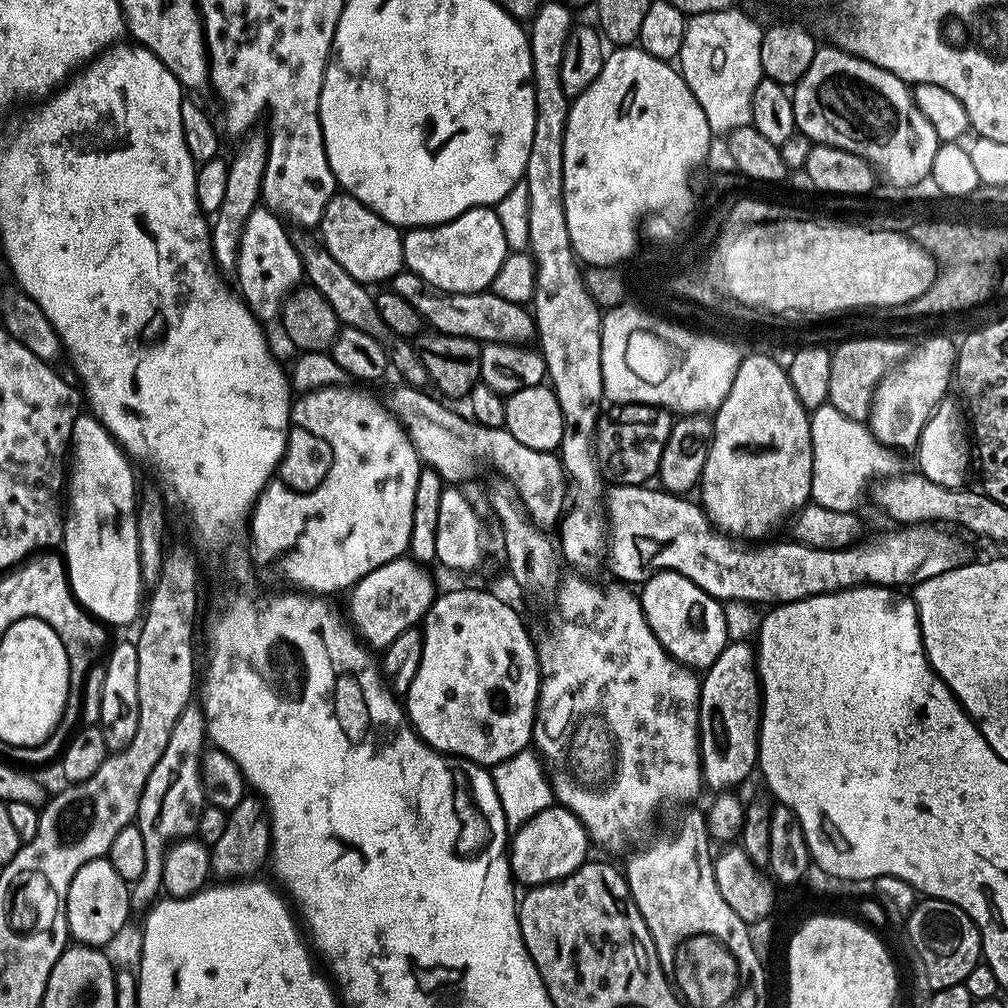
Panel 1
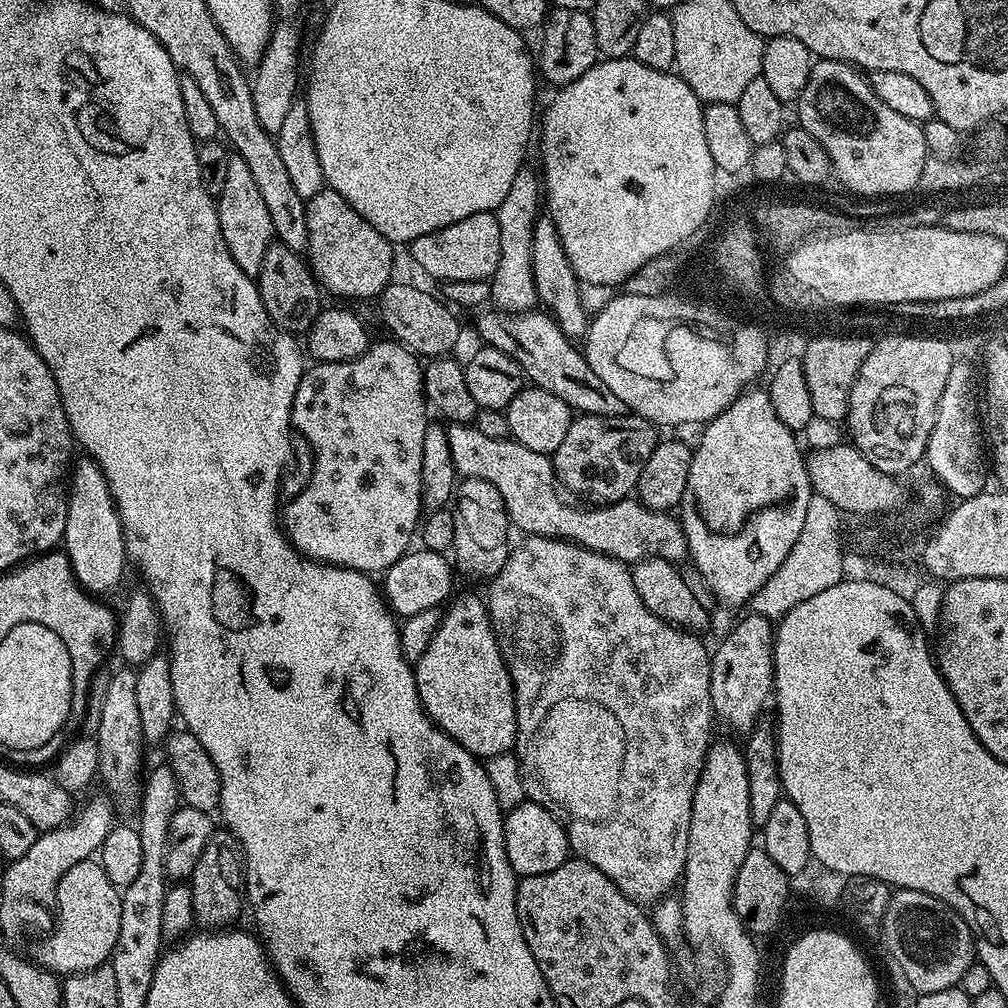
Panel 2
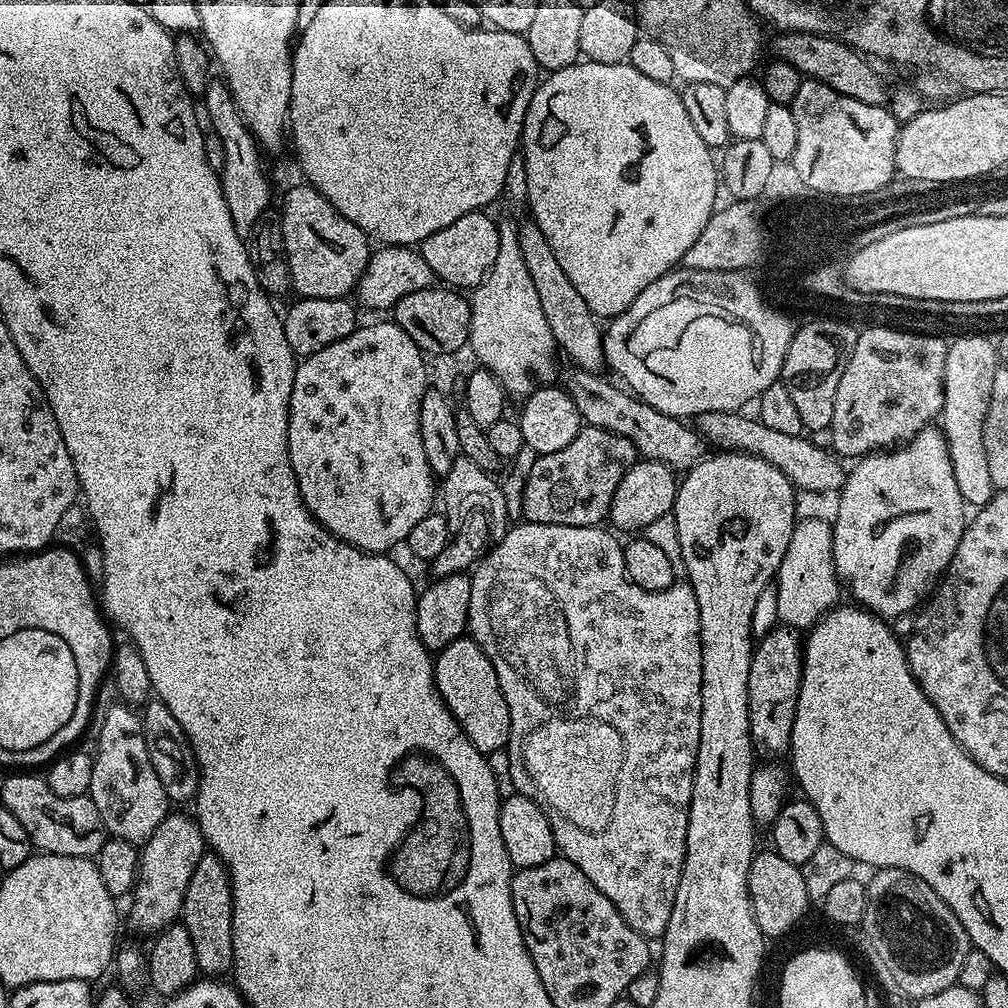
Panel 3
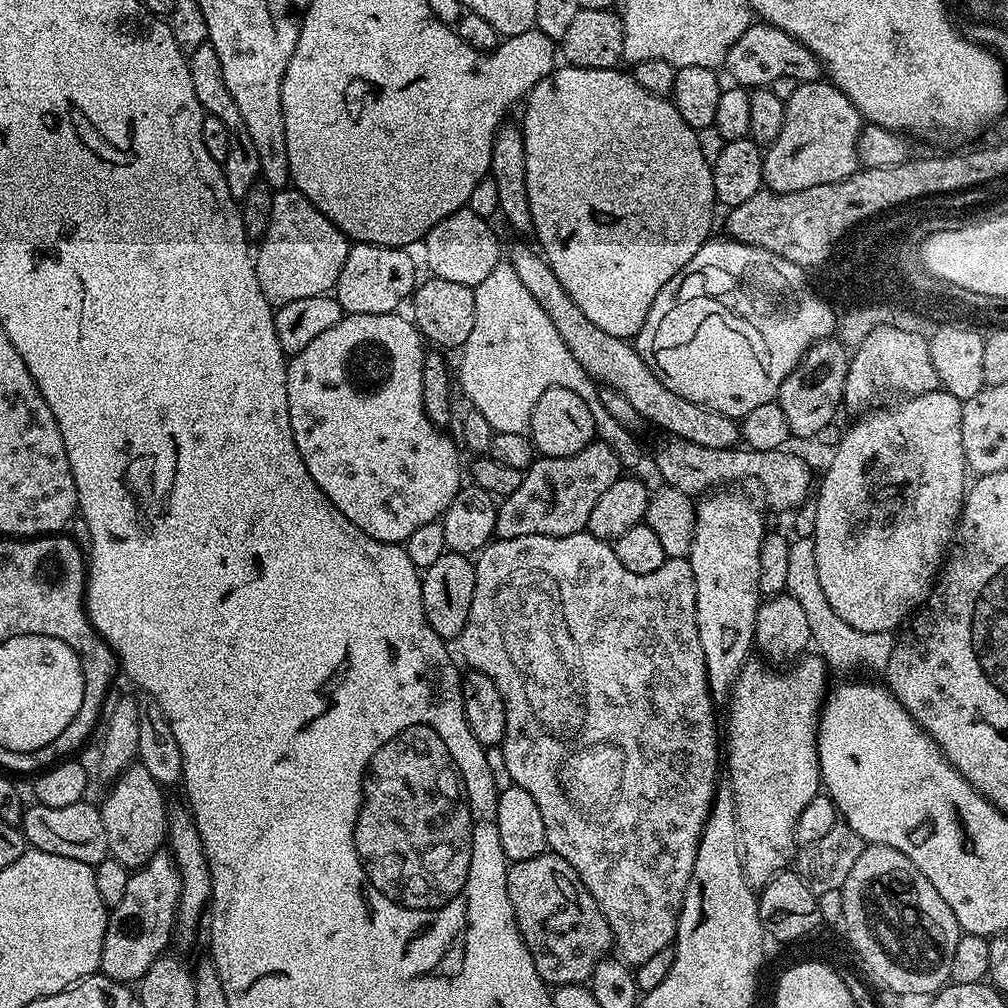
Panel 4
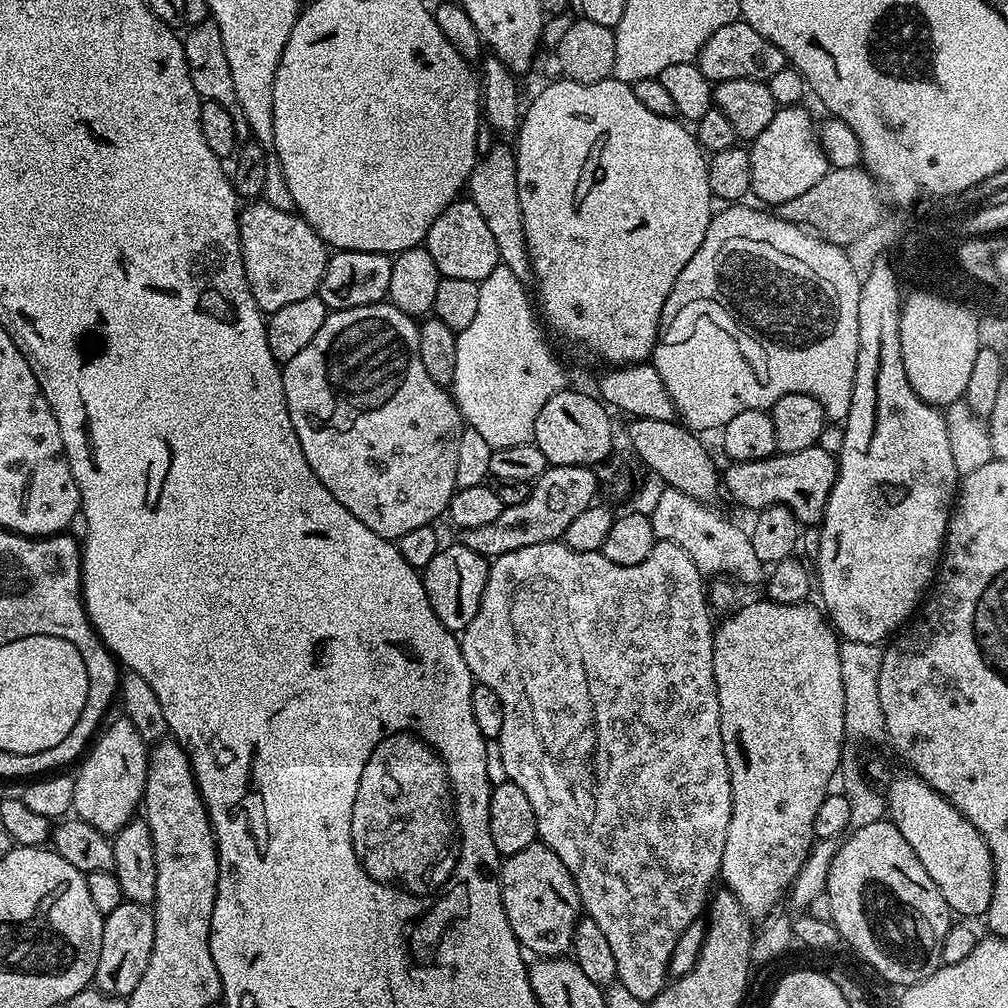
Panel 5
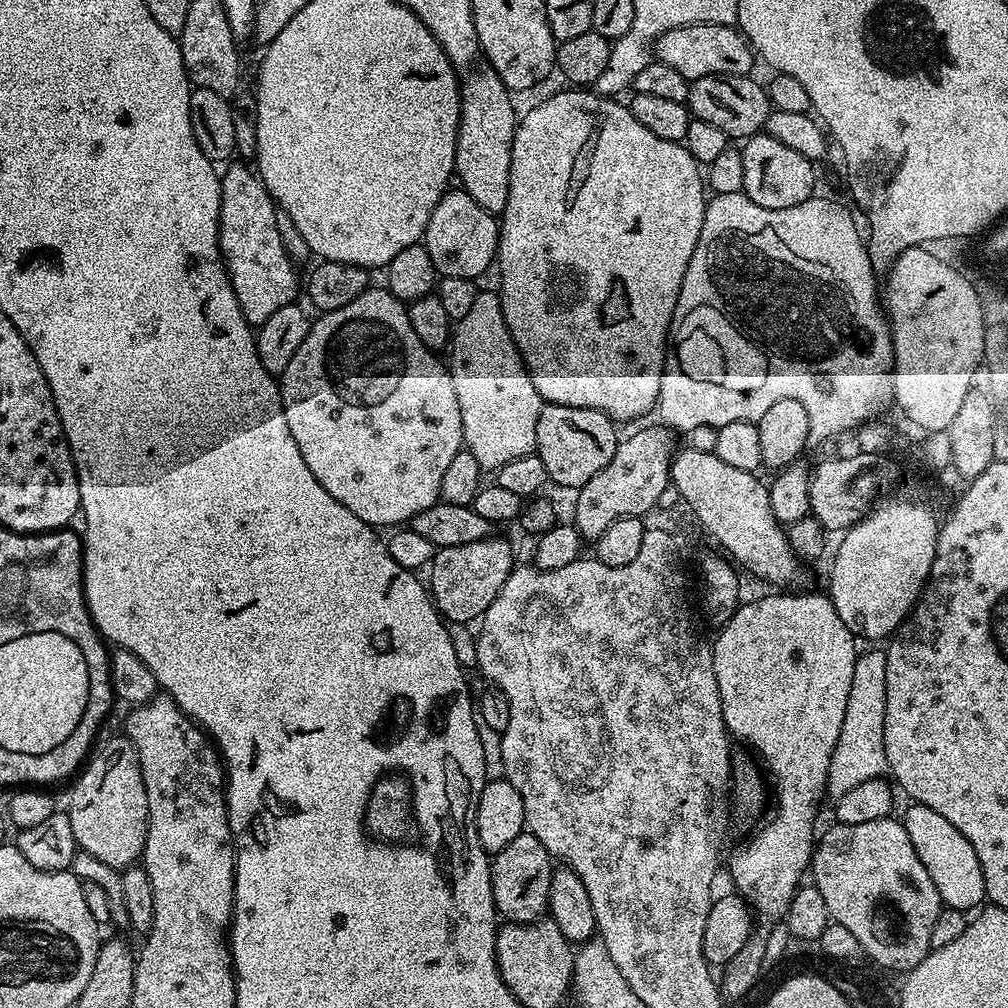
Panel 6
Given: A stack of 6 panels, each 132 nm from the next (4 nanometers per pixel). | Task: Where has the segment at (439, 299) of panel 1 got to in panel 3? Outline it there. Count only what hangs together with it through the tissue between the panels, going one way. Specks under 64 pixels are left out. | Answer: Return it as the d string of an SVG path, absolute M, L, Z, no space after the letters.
M572 370L562 381L564 391L568 393L574 406L578 406L578 414L587 427L601 428L626 438L643 459L662 462L677 474L687 472L704 459L706 441L695 427L687 428L683 419L662 414L662 410L654 410L654 406L650 406L639 396L632 395L619 383L611 384L610 381L603 380L604 378L600 374Z

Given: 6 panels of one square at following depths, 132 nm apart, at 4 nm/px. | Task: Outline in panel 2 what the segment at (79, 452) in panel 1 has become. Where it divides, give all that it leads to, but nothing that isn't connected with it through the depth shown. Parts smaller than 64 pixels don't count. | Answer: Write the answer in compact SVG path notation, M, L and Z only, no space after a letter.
M91 458L77 459L70 472L68 513L62 541L63 551L72 563L72 573L80 587L92 594L108 592L124 576L124 564L129 563L124 545L122 521L110 494L108 479L96 461Z

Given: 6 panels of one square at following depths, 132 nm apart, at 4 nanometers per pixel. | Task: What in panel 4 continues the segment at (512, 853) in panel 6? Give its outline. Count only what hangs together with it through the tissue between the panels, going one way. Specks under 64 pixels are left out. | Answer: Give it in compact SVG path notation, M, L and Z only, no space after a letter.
M546 850L541 856L534 858L513 860L508 866L508 893L510 906L514 906L514 918L518 922L518 930L545 984L559 986L591 981L596 963L613 951L612 927L606 922L598 902L594 902L594 894L590 894L582 878L578 878L574 866L570 866L566 858L557 856L551 850Z

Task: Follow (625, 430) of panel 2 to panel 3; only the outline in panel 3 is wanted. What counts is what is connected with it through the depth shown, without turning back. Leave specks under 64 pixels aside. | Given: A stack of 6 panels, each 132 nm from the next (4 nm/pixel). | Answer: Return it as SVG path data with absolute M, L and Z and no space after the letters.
M581 427L570 446L533 459L524 480L523 519L529 524L599 525L608 515L618 482L637 459L636 447L626 438L601 428Z

